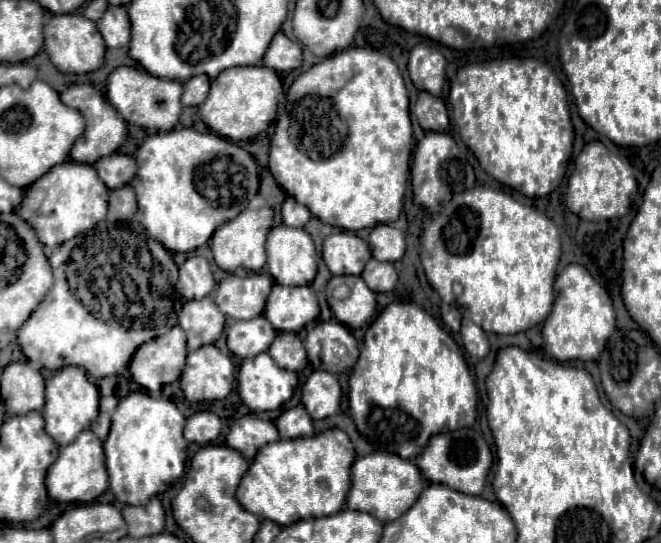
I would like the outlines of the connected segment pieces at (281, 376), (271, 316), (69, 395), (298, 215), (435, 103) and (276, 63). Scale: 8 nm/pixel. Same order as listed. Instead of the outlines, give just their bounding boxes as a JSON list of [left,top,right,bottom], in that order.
[[238,352,298,410],[264,284,318,332],[42,366,98,446],[282,198,310,228],[414,92,448,132],[264,32,302,72]]

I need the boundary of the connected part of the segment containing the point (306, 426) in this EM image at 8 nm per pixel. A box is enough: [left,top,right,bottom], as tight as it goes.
[276,404,314,438]

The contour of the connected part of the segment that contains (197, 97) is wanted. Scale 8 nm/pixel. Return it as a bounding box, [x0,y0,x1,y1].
[182,76,210,106]

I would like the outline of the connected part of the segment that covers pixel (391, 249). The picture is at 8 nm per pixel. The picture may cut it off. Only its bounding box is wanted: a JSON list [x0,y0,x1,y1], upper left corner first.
[368,224,406,262]

